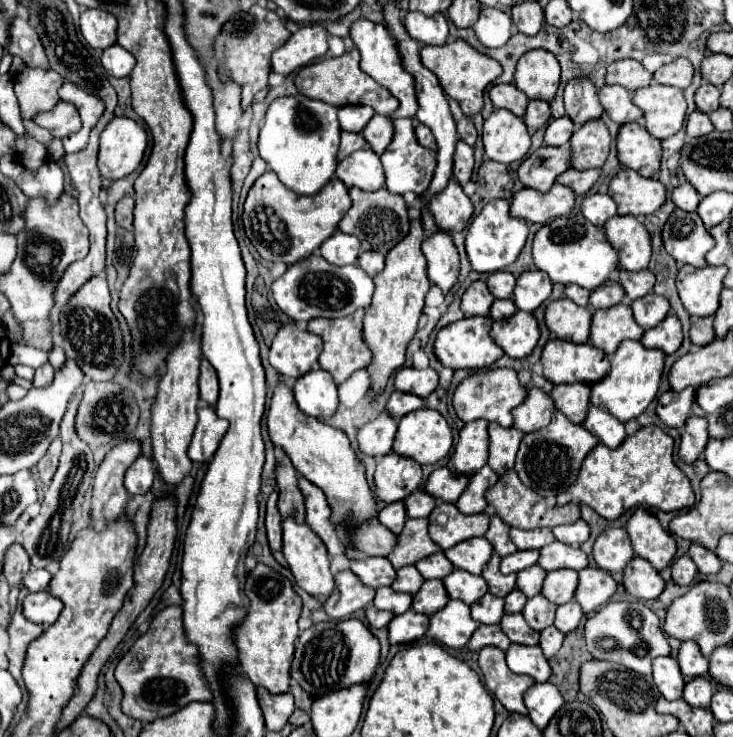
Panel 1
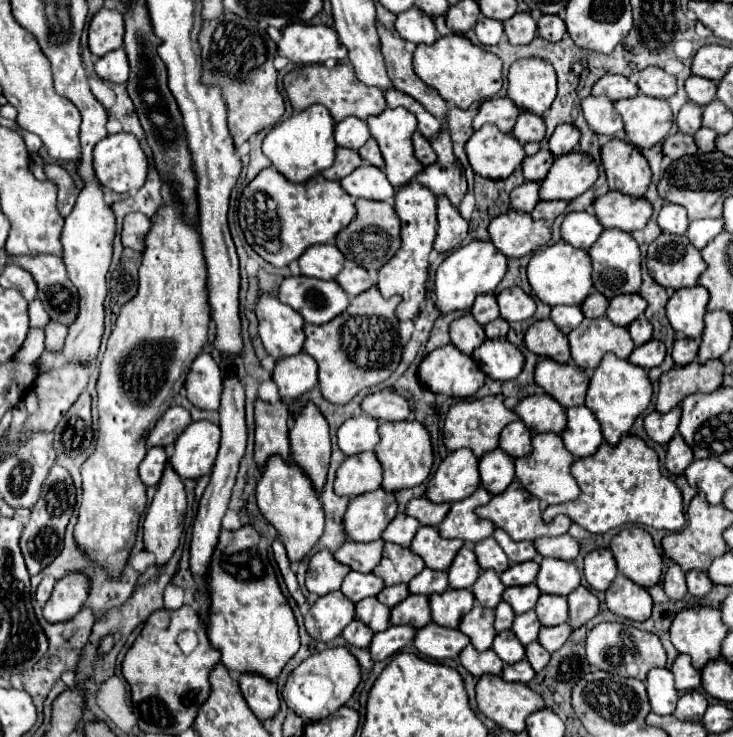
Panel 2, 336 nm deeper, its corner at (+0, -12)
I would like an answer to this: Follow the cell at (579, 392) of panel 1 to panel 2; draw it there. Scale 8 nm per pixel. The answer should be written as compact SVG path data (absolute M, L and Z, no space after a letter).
M546 392L526 396L514 410L520 416L520 420L524 420L532 434L540 432L562 434L568 422L566 408L562 404L556 404L556 400L552 400L552 396L548 396Z

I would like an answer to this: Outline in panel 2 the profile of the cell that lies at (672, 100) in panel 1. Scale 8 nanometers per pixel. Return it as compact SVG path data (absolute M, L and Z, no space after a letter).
M638 94L628 100L618 100L614 108L624 120L628 140L642 150L664 142L672 126L672 110L660 98Z

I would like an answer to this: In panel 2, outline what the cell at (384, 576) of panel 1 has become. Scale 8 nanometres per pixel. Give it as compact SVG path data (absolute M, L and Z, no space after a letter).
M352 570L342 582L342 594L352 602L360 602L362 598L376 596L382 588L384 588L384 580L380 580L372 572L362 574L362 572Z

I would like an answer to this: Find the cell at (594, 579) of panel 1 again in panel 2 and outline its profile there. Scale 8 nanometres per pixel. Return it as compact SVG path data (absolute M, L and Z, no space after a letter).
M578 586L572 594L568 594L568 606L570 606L570 620L568 620L570 626L580 628L598 614L600 600L588 588Z

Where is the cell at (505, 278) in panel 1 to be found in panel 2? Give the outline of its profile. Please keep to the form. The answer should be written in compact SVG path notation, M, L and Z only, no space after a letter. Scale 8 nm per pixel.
M484 294L480 298L474 300L474 306L472 306L472 316L476 318L478 324L488 324L492 320L498 318L498 302L496 302L496 296L494 294Z

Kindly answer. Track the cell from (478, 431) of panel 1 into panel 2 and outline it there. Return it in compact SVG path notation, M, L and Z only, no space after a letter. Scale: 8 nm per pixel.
M462 448L450 452L428 482L426 496L434 502L458 502L480 488L480 472L476 472L478 458L472 450Z

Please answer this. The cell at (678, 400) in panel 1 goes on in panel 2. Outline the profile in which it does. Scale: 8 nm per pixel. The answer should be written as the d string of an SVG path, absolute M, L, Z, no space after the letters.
M680 406L672 408L672 410L666 412L666 414L660 414L660 412L648 414L648 416L644 418L644 428L646 428L648 436L650 436L654 442L666 446L666 444L672 440L672 436L676 434L678 422L680 422Z

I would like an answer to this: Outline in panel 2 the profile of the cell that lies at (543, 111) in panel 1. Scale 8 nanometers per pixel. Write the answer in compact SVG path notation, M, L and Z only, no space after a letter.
M522 112L518 116L518 122L512 130L512 134L516 136L516 140L520 144L528 144L528 142L542 142L546 136L546 124L540 116L530 114L530 112Z

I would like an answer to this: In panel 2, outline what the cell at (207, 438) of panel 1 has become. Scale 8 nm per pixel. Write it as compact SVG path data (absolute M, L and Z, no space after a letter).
M208 420L192 422L174 442L174 454L170 458L170 464L182 478L198 480L212 472L218 448L220 426Z

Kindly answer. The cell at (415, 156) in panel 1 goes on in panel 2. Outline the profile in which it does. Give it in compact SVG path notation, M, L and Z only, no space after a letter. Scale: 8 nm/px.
M386 108L382 114L378 116L370 116L368 120L368 128L370 134L376 138L380 152L384 156L386 162L386 178L394 188L400 188L404 184L408 184L416 174L420 174L424 170L424 166L416 160L414 156L414 146L412 146L412 134L416 130L416 118L412 116L412 112L408 112L406 108Z

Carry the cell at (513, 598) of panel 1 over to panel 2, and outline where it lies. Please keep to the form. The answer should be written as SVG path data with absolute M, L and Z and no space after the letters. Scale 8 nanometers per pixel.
M500 602L498 608L496 608L496 632L502 632L502 630L508 630L512 628L512 622L514 622L516 614L512 610L512 606L508 606L506 602Z

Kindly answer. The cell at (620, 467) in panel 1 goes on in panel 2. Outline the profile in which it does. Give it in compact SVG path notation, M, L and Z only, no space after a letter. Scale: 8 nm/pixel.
M634 434L624 436L616 446L602 442L596 454L576 458L572 464L572 474L578 480L580 496L572 502L548 506L542 514L546 522L552 522L558 514L566 514L592 534L604 534L626 522L672 532L684 528L686 524L680 488L670 478L662 476L658 454Z

